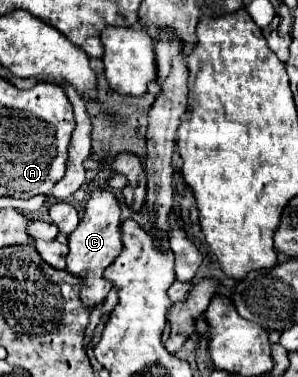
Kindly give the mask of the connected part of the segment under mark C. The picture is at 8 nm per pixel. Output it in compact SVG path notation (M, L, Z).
M96 190L88 202L86 202L86 212L84 218L80 220L78 228L70 234L68 238L70 252L66 256L66 270L70 274L76 274L82 280L82 290L80 298L88 308L96 308L102 304L112 288L108 280L102 278L104 270L110 266L110 262L116 260L116 254L122 250L122 240L120 240L120 202L118 198L108 192L108 190Z

